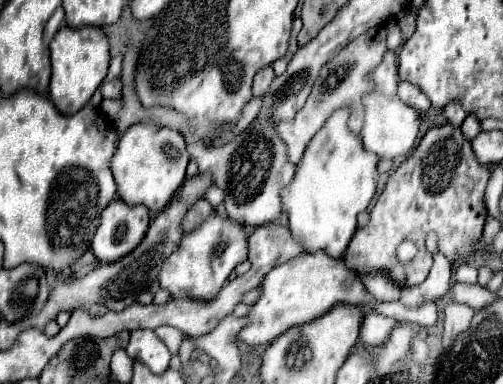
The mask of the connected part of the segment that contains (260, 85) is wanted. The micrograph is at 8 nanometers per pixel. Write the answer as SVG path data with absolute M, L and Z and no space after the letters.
M272 66L268 68L262 68L256 76L254 76L254 84L252 84L252 94L254 96L264 96L264 92L268 90L270 82L274 80L274 72L272 72Z

